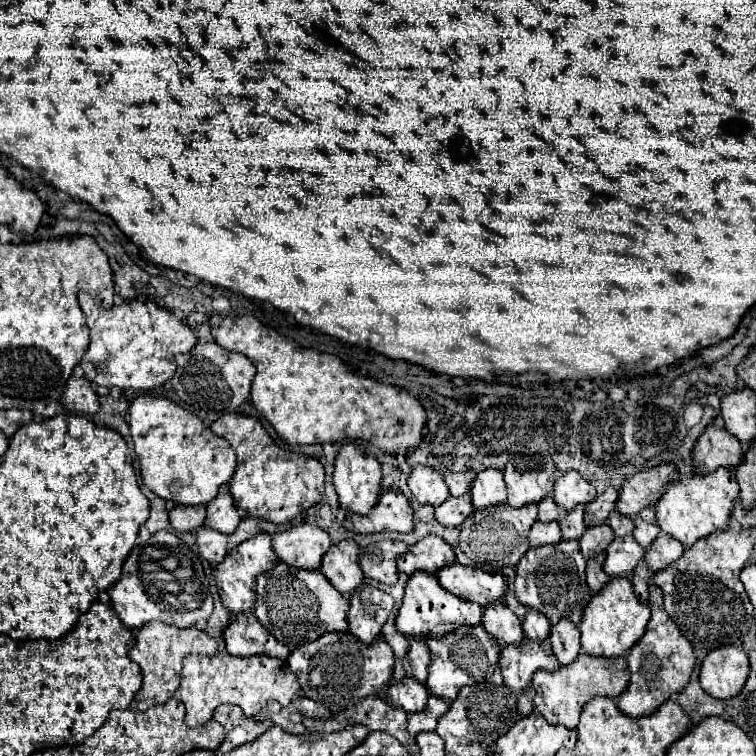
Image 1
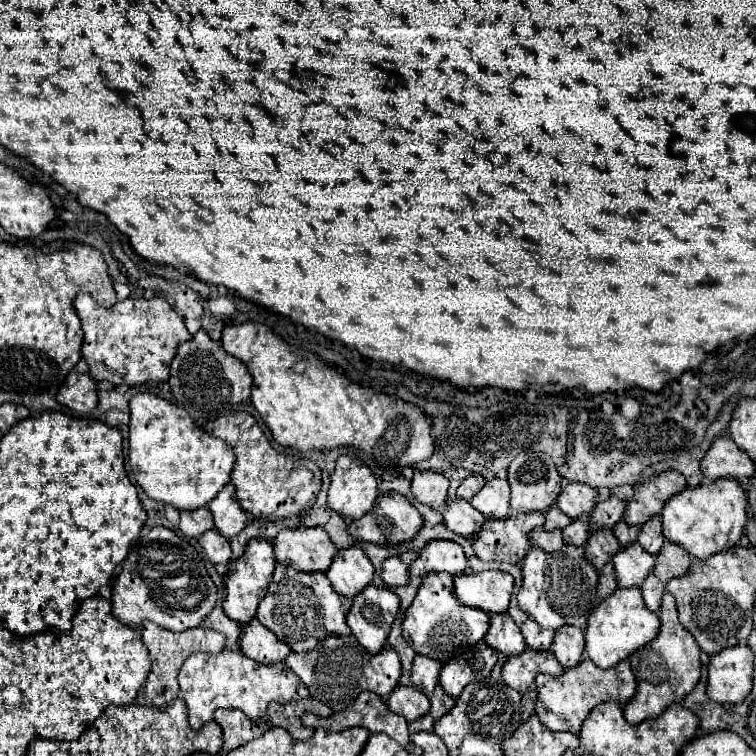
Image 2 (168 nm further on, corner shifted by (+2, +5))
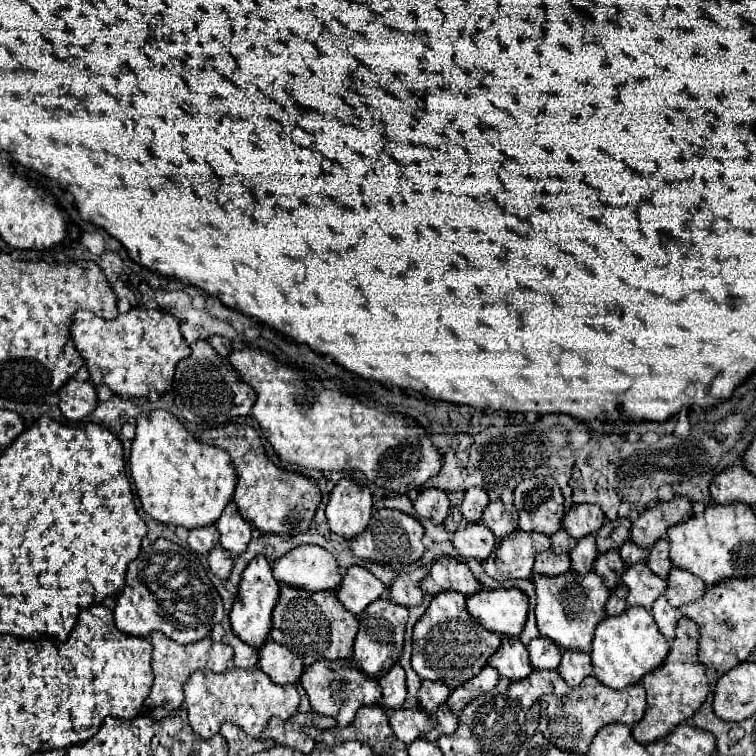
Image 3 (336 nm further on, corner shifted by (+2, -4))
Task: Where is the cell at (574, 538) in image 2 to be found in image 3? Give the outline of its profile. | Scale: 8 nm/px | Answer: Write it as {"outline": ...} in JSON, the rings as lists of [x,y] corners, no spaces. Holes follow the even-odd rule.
{"outline":[[[590,534],[590,536],[584,536],[582,540],[578,540],[578,544],[570,552],[570,558],[572,558],[572,570],[574,572],[578,572],[578,574],[592,572],[592,564],[598,558],[594,536]]]}

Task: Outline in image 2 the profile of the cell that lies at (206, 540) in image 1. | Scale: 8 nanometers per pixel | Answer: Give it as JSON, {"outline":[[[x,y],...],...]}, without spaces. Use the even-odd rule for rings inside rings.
{"outline":[[[210,529],[208,533],[204,533],[200,537],[200,545],[206,553],[206,557],[214,563],[214,565],[226,565],[230,561],[230,543],[226,537],[220,537],[220,533],[216,533],[216,529]]]}

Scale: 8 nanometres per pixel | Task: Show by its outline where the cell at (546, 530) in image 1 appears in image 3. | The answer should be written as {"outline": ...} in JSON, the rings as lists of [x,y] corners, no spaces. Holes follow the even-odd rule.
{"outline":[[[542,552],[536,556],[534,572],[540,576],[560,576],[570,570],[570,556],[556,552]]]}

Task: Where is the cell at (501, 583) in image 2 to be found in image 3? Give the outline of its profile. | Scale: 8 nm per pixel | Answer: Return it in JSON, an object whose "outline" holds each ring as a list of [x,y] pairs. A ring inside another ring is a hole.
{"outline":[[[480,590],[466,598],[468,612],[490,632],[518,638],[528,618],[528,596],[518,590]]]}

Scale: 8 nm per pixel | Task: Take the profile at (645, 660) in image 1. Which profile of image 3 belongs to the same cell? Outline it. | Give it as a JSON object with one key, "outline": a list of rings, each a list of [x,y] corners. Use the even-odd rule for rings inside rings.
{"outline":[[[682,618],[676,626],[676,638],[672,640],[672,650],[664,660],[664,666],[644,676],[642,686],[648,694],[648,706],[644,718],[632,726],[632,736],[640,744],[658,742],[662,736],[668,736],[672,728],[680,722],[694,716],[694,712],[704,704],[706,696],[710,694],[710,684],[706,680],[706,668],[698,660],[698,628],[696,622]]]}

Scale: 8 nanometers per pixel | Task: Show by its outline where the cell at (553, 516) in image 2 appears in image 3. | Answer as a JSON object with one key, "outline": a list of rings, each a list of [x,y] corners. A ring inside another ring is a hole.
{"outline":[[[558,530],[558,532],[550,538],[550,542],[552,542],[552,550],[554,550],[556,554],[570,552],[572,546],[576,546],[576,540],[574,540],[572,536],[568,536],[564,530]]]}

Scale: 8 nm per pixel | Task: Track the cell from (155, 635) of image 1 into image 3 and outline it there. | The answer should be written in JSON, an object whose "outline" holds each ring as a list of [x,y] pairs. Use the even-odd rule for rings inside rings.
{"outline":[[[152,632],[150,642],[154,646],[154,652],[152,652],[154,686],[152,686],[148,698],[144,700],[140,714],[146,718],[152,718],[152,720],[162,720],[162,718],[166,718],[166,712],[178,710],[182,706],[182,698],[184,698],[182,686],[186,684],[186,680],[192,672],[210,670],[210,672],[222,674],[232,666],[232,658],[234,658],[232,646],[228,646],[224,642],[214,642],[210,638],[202,638],[198,642],[182,646],[182,644],[176,644],[174,640],[166,638],[162,632]]]}

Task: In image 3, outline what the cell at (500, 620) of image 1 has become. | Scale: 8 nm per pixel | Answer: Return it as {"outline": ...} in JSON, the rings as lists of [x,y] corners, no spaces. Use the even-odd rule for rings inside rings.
{"outline":[[[502,638],[502,646],[488,662],[492,668],[496,668],[504,678],[508,680],[522,680],[526,678],[534,668],[528,658],[526,646],[516,638]]]}

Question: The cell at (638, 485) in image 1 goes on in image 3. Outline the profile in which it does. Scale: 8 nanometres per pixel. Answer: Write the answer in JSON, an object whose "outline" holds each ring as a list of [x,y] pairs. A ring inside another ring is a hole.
{"outline":[[[674,498],[672,502],[658,502],[656,506],[644,510],[630,530],[630,540],[640,548],[652,548],[668,528],[686,522],[692,516],[692,502],[688,498]]]}

